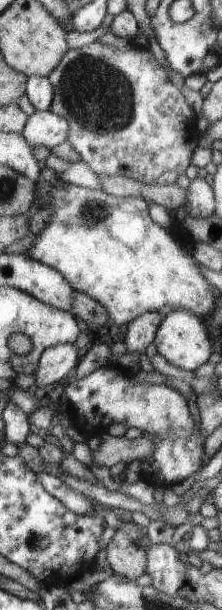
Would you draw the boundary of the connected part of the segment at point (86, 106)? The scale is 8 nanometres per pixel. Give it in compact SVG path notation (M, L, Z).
M97 40L81 48L68 49L47 77L54 89L49 111L68 120L67 141L93 172L100 176L120 175L147 185L174 184L186 174L201 136L196 128L198 116L151 51L139 46L120 50Z

